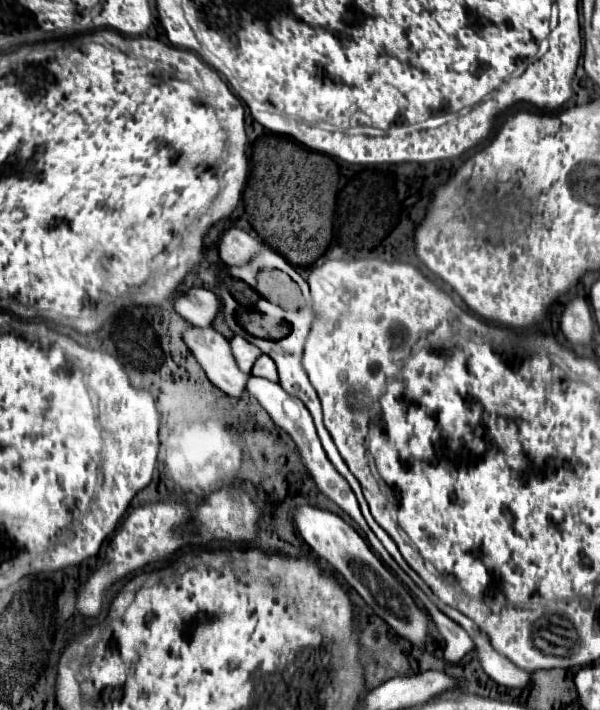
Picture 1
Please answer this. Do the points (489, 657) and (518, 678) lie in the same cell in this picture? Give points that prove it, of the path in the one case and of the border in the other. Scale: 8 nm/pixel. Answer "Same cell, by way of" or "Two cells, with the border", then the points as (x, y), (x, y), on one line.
Same cell, by way of (502, 673)

